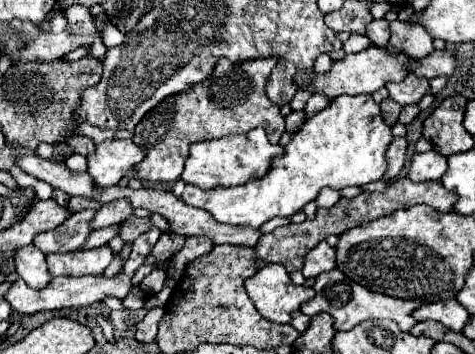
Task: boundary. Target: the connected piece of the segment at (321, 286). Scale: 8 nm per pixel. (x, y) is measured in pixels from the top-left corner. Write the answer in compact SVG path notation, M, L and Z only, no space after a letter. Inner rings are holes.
M333 269L333 271L327 271L327 273L321 273L317 279L315 279L315 297L311 301L307 301L301 311L309 317L317 315L317 313L329 313L333 315L335 319L335 329L337 331L349 331L353 329L355 325L359 325L361 321L367 321L367 319L391 319L399 325L401 331L409 331L417 321L411 317L411 313L421 305L417 301L405 301L405 299L397 299L397 297L389 297L389 295L381 295L381 293L375 293L375 291L369 291L367 287L351 281L349 277L343 275L343 271L339 269Z

